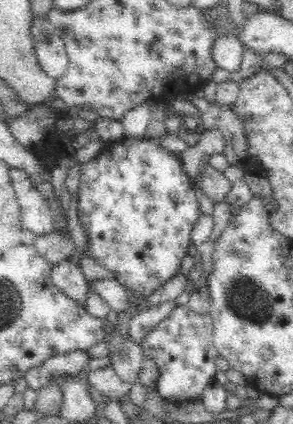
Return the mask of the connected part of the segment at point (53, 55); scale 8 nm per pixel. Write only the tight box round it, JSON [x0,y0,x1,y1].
[31,16,68,80]

